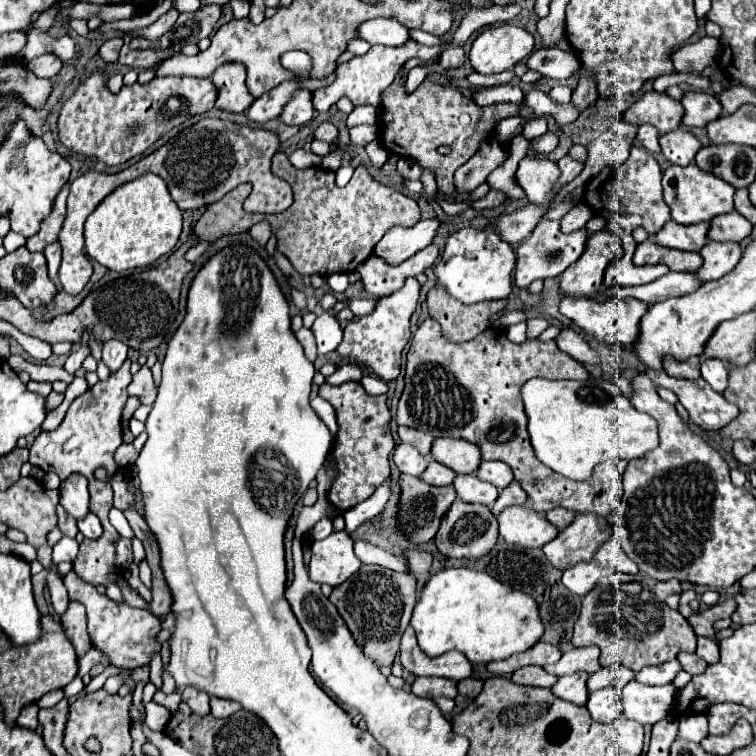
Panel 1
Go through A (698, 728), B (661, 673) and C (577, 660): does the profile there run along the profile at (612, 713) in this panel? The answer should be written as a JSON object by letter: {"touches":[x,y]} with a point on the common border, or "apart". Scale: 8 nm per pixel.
{"A":"apart","B":"apart","C":"apart"}

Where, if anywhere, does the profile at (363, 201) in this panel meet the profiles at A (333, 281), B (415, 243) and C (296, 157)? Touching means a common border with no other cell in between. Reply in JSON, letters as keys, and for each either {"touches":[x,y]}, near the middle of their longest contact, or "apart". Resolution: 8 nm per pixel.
{"A":{"touches":[337,272]},"B":{"touches":[389,229]},"C":{"touches":[301,168]}}

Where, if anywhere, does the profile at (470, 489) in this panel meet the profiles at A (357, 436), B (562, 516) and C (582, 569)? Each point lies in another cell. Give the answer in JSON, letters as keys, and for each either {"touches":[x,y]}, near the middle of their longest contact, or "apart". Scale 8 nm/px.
{"A":"apart","B":"apart","C":"apart"}

